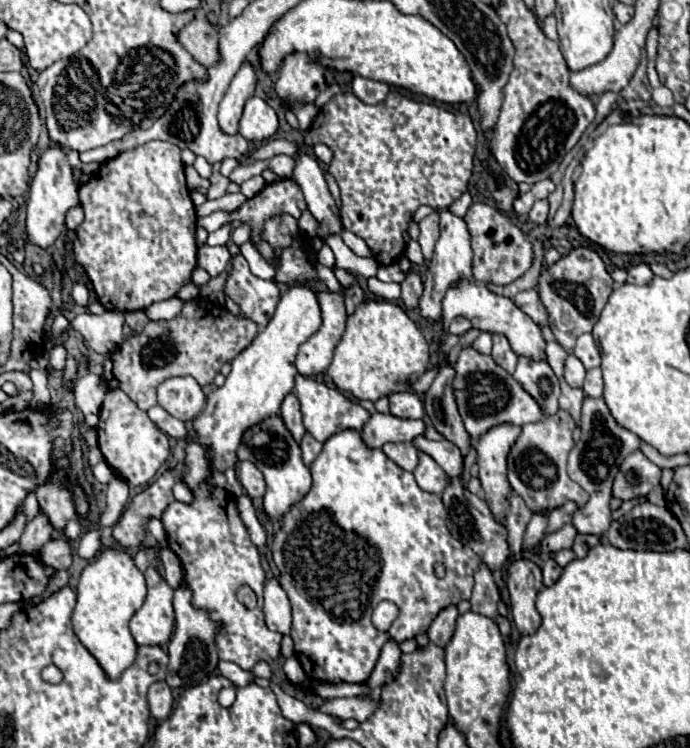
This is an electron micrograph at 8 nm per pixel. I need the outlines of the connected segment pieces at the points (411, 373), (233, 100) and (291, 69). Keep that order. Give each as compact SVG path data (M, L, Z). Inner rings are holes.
M370 300L366 304L360 304L352 316L348 316L346 332L336 346L334 358L328 366L328 376L338 386L338 390L358 398L358 400L370 400L376 402L382 396L390 396L396 392L412 392L412 382L416 382L430 364L430 346L422 332L416 328L416 324L408 318L408 314L386 300Z
M246 64L238 70L228 92L224 94L224 98L220 102L218 124L224 134L230 134L230 136L238 134L238 122L242 116L242 108L244 108L246 100L254 94L254 86L256 86L254 68L250 64Z
M304 54L288 56L282 66L282 74L278 74L276 80L276 94L280 102L294 100L312 104L324 88L324 68Z

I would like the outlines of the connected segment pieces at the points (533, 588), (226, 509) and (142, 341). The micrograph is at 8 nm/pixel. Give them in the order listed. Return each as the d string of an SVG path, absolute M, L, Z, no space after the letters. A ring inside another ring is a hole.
M526 558L512 560L508 566L506 586L510 594L510 608L514 624L520 634L532 634L540 626L540 614L536 612L534 600L542 588L540 568Z
M202 484L194 492L194 504L170 504L162 516L162 524L170 548L184 566L184 580L194 592L192 604L196 604L196 608L208 608L212 620L224 624L222 634L218 632L216 638L220 660L230 660L244 670L252 670L256 662L264 660L272 664L280 656L282 634L268 630L264 624L262 605L266 572L260 562L260 552L238 516L234 500L236 498L226 490ZM244 584L258 596L258 608L254 610L240 606L236 600L236 590Z
M192 302L192 304L186 304L174 320L150 322L144 328L144 332L134 334L126 342L122 342L120 348L106 358L102 378L108 384L108 388L124 390L136 402L138 408L146 410L150 406L156 406L156 386L170 376L192 376L200 382L200 386L212 384L220 366L236 358L248 344L252 344L256 334L258 334L258 326L252 320L236 318L224 306L214 306L210 302Z

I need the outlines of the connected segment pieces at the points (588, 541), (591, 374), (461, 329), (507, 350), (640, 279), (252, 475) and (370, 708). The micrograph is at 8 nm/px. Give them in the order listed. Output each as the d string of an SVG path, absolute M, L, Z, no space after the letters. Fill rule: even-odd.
M578 534L576 536L576 540L574 540L574 554L576 554L576 558L584 558L586 554L588 554L588 550L592 548L592 546L596 546L600 540L598 540L598 536L592 536L592 534Z
M600 368L588 370L582 390L584 390L584 396L586 398L600 398L602 396L602 376L600 376Z
M458 316L458 318L454 318L452 320L452 324L450 324L450 334L464 334L466 330L470 330L472 328L472 322L468 320L468 318L462 318L462 316Z
M494 336L494 348L492 348L492 358L498 366L502 366L504 370L508 370L510 374L516 368L518 356L512 352L508 340L504 340L504 336Z
M638 264L628 270L628 282L630 284L650 284L654 278L652 270L648 264Z
M242 462L238 466L238 480L242 482L242 486L250 498L262 498L264 496L264 492L266 492L264 476L252 462Z
M330 698L324 700L322 706L318 706L318 712L326 712L336 718L354 718L358 722L364 722L372 716L372 712L380 706L380 700L364 700L364 698Z

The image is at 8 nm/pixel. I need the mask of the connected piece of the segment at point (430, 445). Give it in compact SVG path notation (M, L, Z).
M416 436L412 440L412 444L418 448L418 452L424 452L430 458L434 458L436 464L440 468L444 468L444 472L448 476L460 476L462 474L464 460L462 460L460 450L452 442L448 442L448 440L434 442L434 440L426 440L424 436Z

